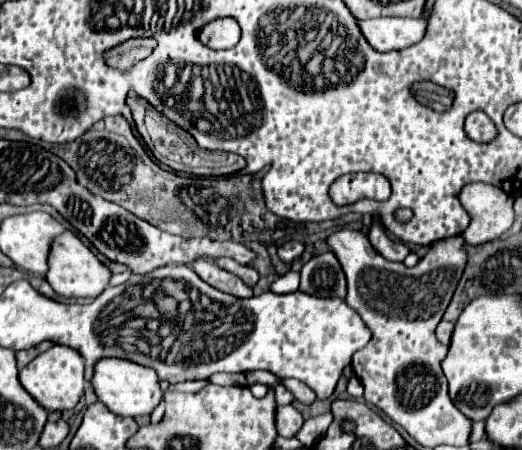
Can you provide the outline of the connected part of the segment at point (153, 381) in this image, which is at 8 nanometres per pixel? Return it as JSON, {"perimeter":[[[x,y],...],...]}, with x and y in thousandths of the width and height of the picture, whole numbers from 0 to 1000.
{"perimeter":[[[197,796],[197,800],[190,800],[190,809],[182,809],[174,858],[186,876],[186,884],[213,916],[232,920],[232,924],[251,924],[251,929],[289,920],[293,907],[312,884],[301,827],[293,818],[282,818],[282,813],[270,813],[270,809],[259,809],[251,800],[236,800],[236,796]]]}

